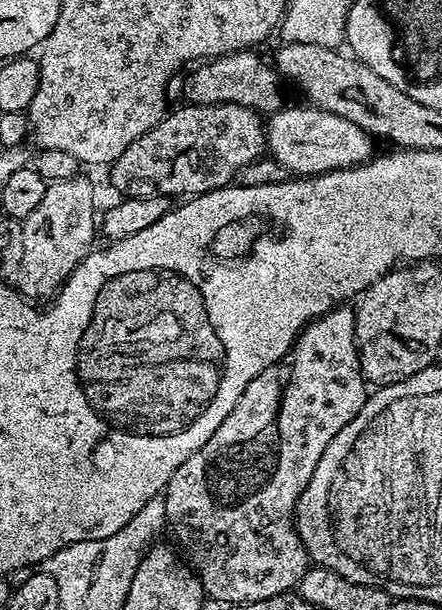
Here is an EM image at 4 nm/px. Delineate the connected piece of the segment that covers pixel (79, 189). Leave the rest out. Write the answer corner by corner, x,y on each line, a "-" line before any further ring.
77,175
48,182
46,195
30,215
23,217
21,225
19,292
29,299
51,299
82,259
93,252
92,240
98,237
98,211
91,179

